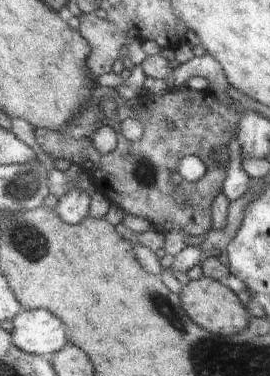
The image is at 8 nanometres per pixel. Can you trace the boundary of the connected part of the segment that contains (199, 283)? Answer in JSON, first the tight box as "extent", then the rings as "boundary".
{"extent":[179,274,251,336],"boundary":[[[204,274],[191,279],[186,285],[182,285],[179,299],[183,311],[187,317],[197,325],[211,333],[220,336],[229,336],[244,333],[249,325],[251,316],[245,306],[231,289],[222,282],[215,281]]]}

